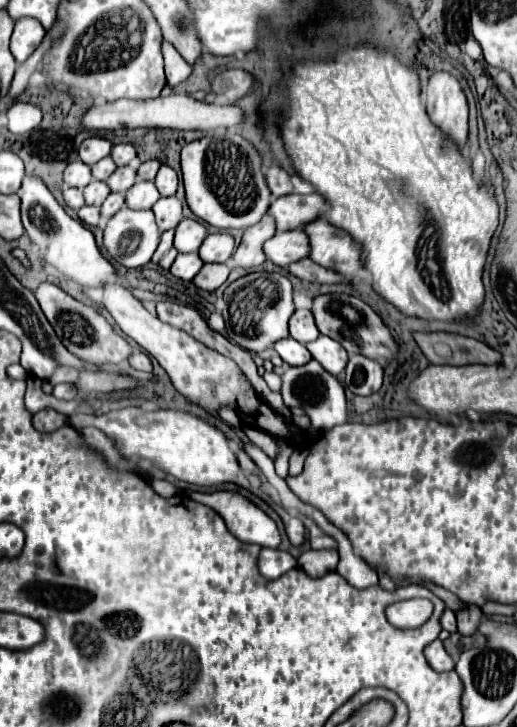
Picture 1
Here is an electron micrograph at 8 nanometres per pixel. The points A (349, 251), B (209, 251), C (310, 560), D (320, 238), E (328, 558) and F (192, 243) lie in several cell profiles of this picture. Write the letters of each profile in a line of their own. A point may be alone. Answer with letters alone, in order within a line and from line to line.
A D
B
C E
F

